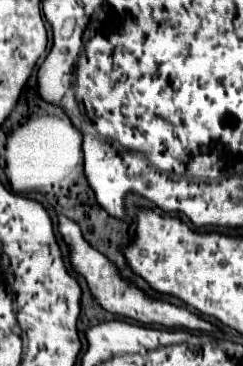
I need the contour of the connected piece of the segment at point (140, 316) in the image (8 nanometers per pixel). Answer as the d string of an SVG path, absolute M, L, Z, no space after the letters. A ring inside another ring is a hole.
M58 215L58 231L60 235L64 237L66 245L68 245L68 255L70 255L70 265L72 269L82 275L88 283L88 289L92 293L92 297L98 301L98 305L114 315L122 315L122 317L128 317L128 319L134 319L138 323L144 323L144 325L162 325L162 327L184 327L184 329L190 329L190 331L218 331L216 325L212 325L210 321L198 317L196 313L188 311L186 307L178 307L178 305L172 305L172 303L164 303L164 301L158 301L158 299L150 299L146 297L140 289L128 285L116 271L116 267L100 253L96 251L94 247L90 247L86 243L86 239L82 237L80 233L80 227L64 217L64 215Z

